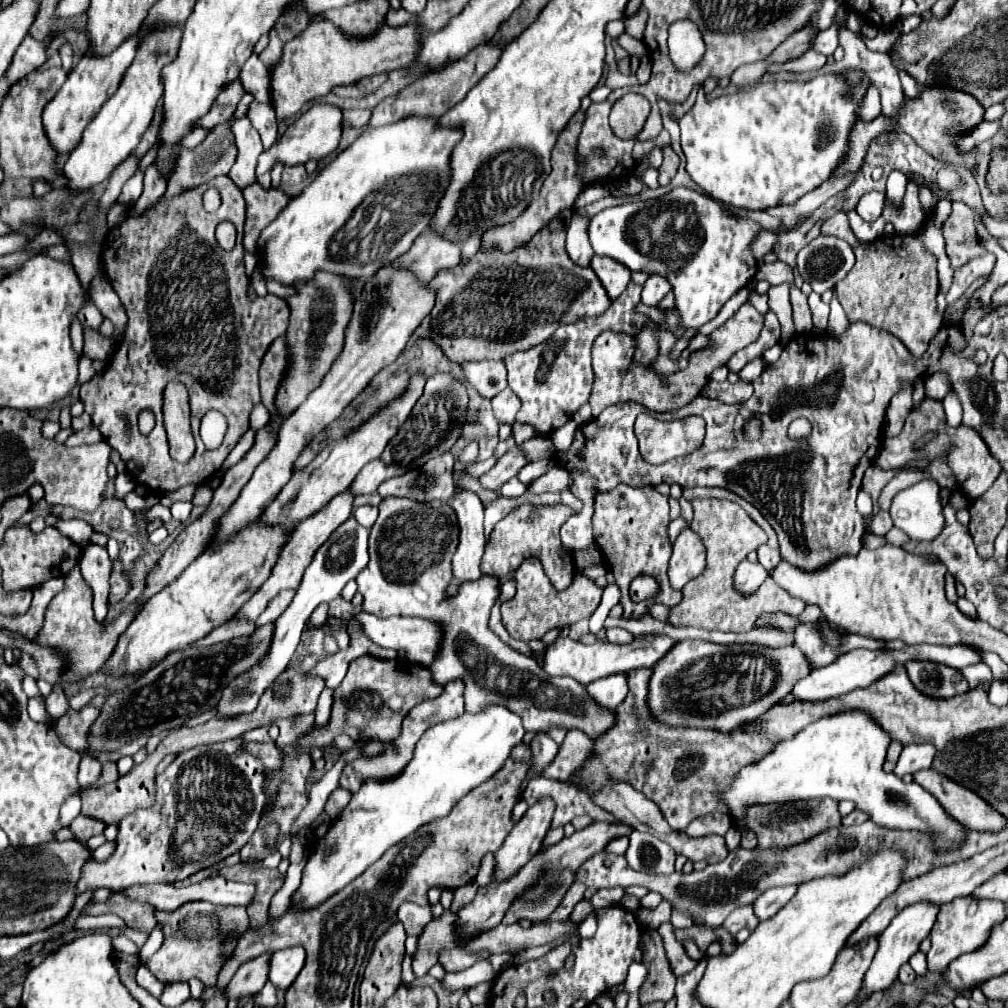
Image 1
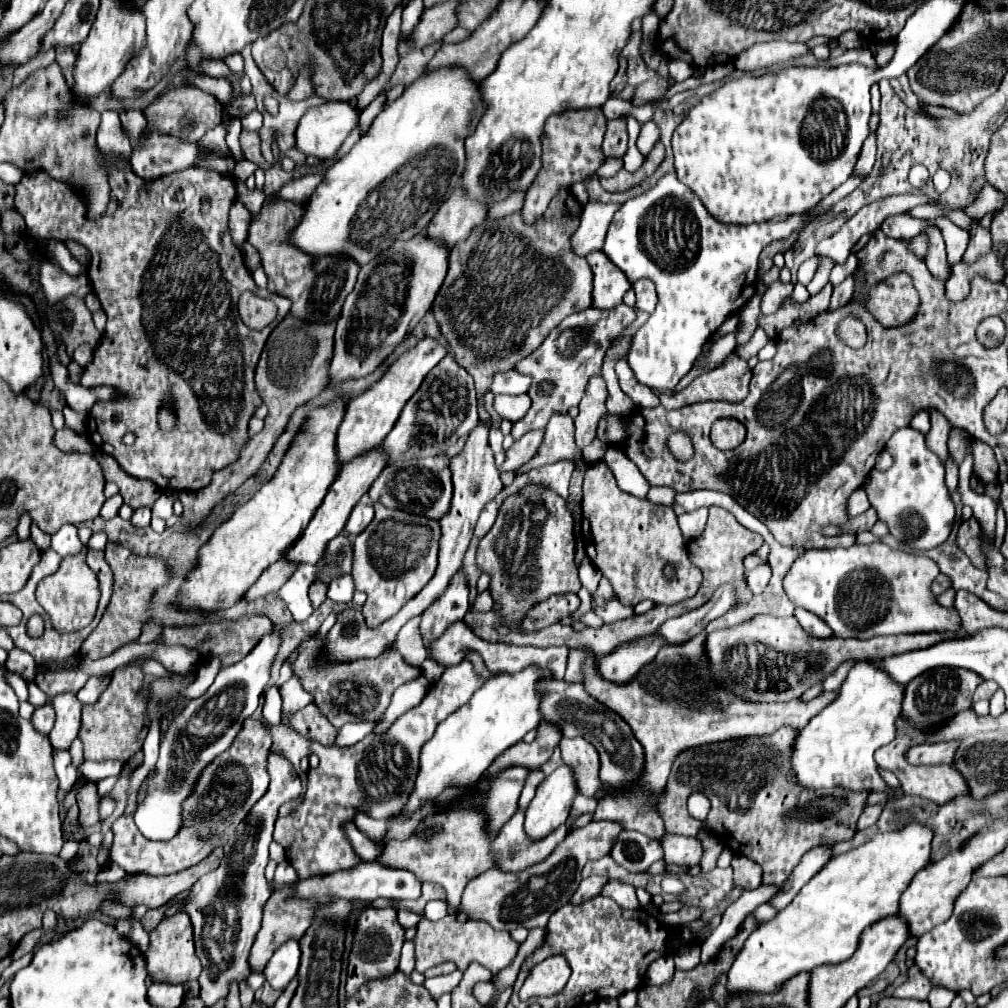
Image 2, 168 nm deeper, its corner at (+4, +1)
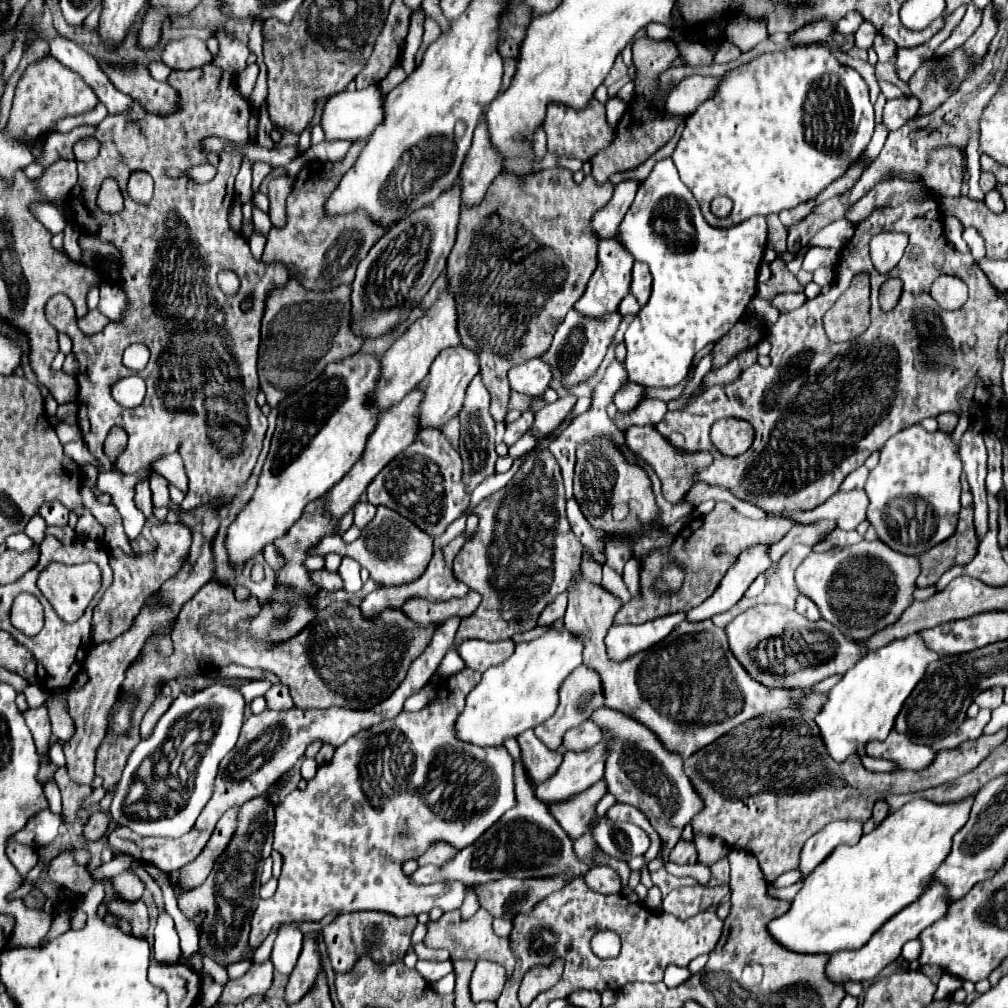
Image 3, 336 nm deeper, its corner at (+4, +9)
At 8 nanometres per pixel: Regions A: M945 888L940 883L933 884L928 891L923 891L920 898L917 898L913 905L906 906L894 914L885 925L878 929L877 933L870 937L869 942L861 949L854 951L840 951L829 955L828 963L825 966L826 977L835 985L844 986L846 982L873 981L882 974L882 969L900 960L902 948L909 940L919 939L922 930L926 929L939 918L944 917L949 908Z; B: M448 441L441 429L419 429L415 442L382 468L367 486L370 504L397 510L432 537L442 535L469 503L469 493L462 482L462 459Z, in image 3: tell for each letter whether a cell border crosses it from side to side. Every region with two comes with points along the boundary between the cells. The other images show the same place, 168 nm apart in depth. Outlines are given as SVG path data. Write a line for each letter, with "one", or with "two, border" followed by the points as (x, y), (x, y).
A: one
B: one

